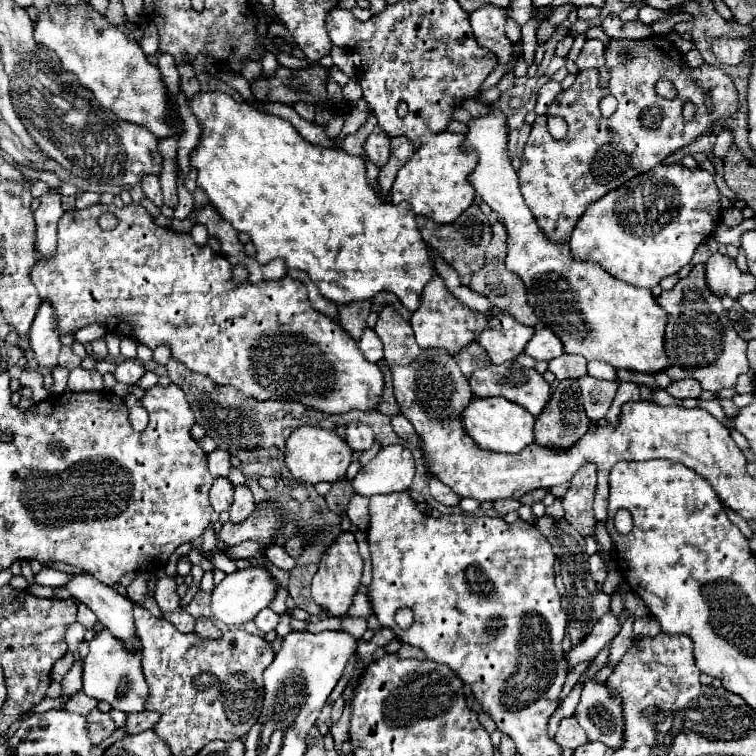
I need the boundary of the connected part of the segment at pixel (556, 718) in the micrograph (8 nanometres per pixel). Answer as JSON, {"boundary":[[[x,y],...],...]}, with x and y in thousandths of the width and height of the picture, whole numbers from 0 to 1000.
{"boundary":[[[762,905],[757,910],[757,915],[743,926],[741,937],[735,939],[735,944],[728,950],[728,958],[725,958],[725,971],[733,974],[735,966],[738,966],[738,958],[746,952],[746,950],[754,950],[762,939],[762,931],[765,931],[765,923],[767,923],[767,915],[770,915],[770,905]]]}

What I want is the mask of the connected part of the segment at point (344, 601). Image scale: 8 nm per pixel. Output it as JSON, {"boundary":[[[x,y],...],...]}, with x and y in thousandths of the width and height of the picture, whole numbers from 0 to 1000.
{"boundary":[[[452,704],[444,717],[431,728],[423,751],[418,762],[413,765],[413,791],[415,796],[434,810],[437,817],[452,817],[458,815],[460,804],[466,802],[468,786],[474,783],[474,775],[479,770],[479,757],[481,757],[481,741],[474,730],[474,720],[468,714],[466,704]]]}

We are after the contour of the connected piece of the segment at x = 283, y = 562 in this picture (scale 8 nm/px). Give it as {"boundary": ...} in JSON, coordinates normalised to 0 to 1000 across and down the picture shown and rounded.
{"boundary":[[[368,720],[352,722],[352,725],[349,725],[349,733],[352,733],[352,738],[354,738],[362,749],[368,749],[368,751],[373,751],[373,754],[386,754],[386,751],[392,749],[392,741],[384,738],[384,735],[378,733],[378,728],[376,728],[373,722],[368,722]]]}

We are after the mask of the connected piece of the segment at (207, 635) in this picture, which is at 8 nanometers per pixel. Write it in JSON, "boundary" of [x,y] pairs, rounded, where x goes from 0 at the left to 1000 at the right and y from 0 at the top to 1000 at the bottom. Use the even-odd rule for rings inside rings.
{"boundary":[[[262,817],[257,836],[267,844],[267,847],[288,847],[294,844],[294,833],[286,831],[286,825],[278,817]]]}

